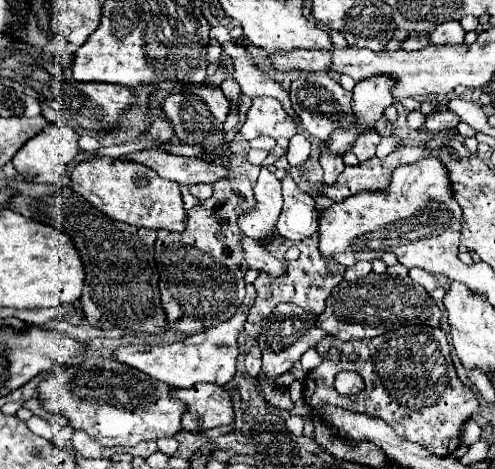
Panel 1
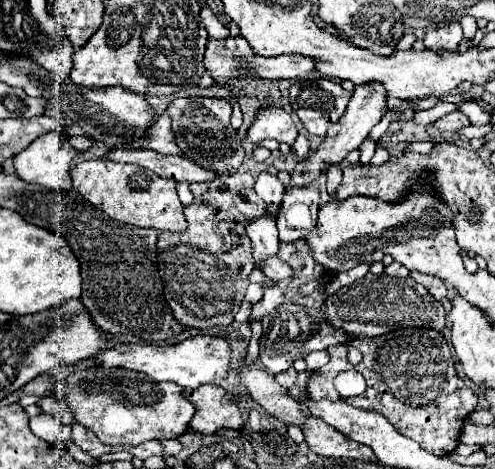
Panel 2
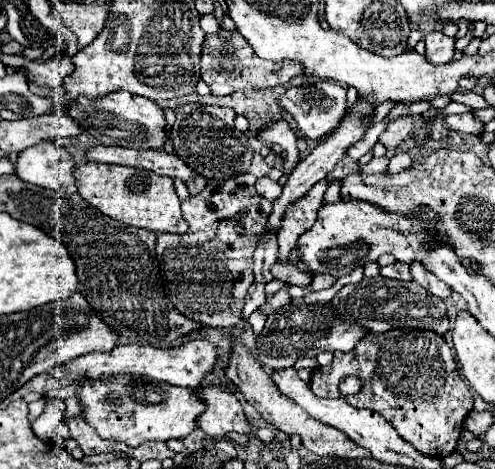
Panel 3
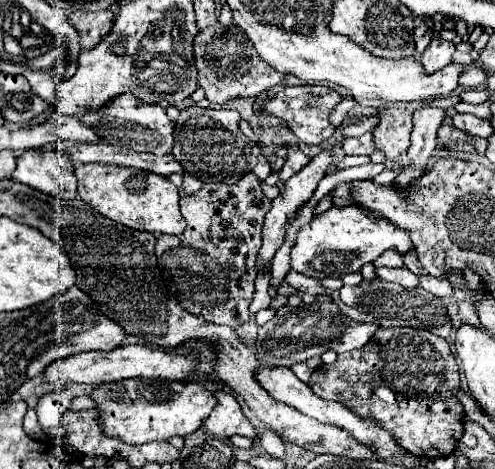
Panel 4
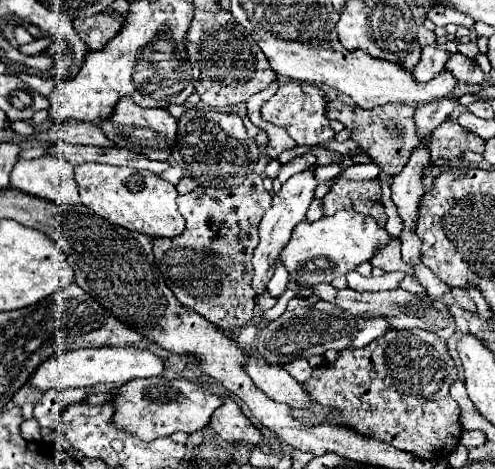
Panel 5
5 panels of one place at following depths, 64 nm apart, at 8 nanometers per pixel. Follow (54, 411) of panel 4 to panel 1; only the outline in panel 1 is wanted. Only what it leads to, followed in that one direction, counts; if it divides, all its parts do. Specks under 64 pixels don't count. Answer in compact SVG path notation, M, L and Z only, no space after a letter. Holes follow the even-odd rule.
M32 416L28 422L26 422L26 426L34 432L34 434L38 434L38 436L42 436L42 438L50 438L50 440L54 440L56 438L56 430L54 430L54 426L50 426L46 420L42 420L42 418L38 418L38 416Z

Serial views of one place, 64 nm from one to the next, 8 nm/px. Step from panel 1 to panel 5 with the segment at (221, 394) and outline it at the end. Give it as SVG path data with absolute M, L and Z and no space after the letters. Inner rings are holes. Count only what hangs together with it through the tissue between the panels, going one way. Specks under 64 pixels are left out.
M224 398L224 404L212 414L208 426L228 442L234 440L244 440L250 444L262 442L260 430L248 420L248 416L240 410L240 406L232 398Z

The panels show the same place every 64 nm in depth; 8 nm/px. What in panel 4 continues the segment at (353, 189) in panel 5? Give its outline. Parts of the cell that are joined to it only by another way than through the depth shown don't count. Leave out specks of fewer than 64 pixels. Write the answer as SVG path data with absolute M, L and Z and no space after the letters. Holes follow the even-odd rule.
M340 184L334 190L334 206L346 206L346 204L356 204L356 202L348 194L348 184Z

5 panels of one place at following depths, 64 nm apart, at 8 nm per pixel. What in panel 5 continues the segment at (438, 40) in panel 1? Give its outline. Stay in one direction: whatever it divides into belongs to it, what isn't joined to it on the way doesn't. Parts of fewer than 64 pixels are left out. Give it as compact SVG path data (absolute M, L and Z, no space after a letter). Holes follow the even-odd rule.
M440 40L430 46L424 46L422 58L414 68L414 78L418 82L428 82L436 78L444 70L444 64L448 62L448 58L456 52L458 52L456 42L448 42L448 40Z

